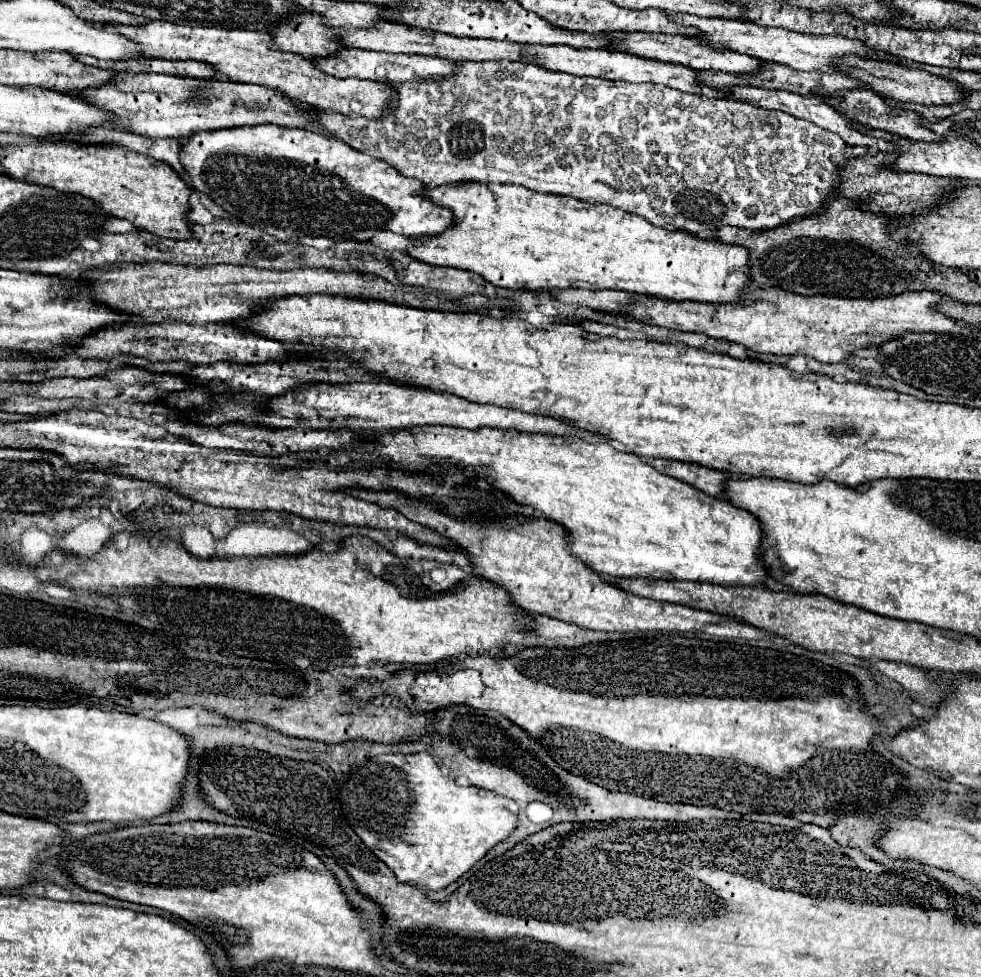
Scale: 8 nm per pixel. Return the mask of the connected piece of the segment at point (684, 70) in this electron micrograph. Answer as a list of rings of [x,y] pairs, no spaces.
[[[527,45],[527,51],[535,55],[535,63],[539,67],[547,67],[549,71],[563,71],[579,77],[601,77],[609,81],[629,81],[629,83],[661,83],[683,93],[701,93],[703,83],[697,79],[697,71],[685,65],[663,63],[653,59],[643,59],[637,55],[607,51],[607,49],[573,49],[567,45]]]

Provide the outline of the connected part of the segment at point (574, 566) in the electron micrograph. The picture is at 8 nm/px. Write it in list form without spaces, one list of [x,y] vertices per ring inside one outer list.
[[[347,489],[349,495],[355,495],[357,499],[363,499],[367,503],[377,503],[383,509],[395,509],[399,513],[403,513],[407,519],[433,529],[435,533],[451,539],[469,559],[469,563],[473,565],[473,573],[479,575],[481,579],[487,581],[495,581],[495,585],[503,587],[509,595],[511,601],[525,609],[527,613],[533,615],[549,615],[553,619],[559,621],[567,621],[567,623],[575,623],[579,627],[585,629],[597,629],[597,631],[613,631],[613,633],[625,633],[625,631],[699,631],[703,625],[707,623],[719,623],[719,621],[727,621],[731,617],[723,617],[723,615],[715,615],[715,613],[707,613],[707,611],[699,611],[699,609],[691,609],[687,605],[675,605],[675,603],[663,603],[663,601],[653,601],[653,599],[645,599],[645,597],[637,597],[631,595],[623,589],[619,589],[617,585],[613,585],[611,581],[601,579],[597,573],[593,573],[591,569],[587,569],[577,557],[573,557],[569,553],[569,539],[563,533],[565,529],[559,527],[557,523],[549,523],[543,515],[539,517],[531,517],[531,519],[511,519],[511,523],[487,523],[487,527],[481,525],[473,525],[473,523],[465,523],[461,519],[455,519],[455,515],[445,513],[441,509],[437,509],[431,503],[425,503],[421,499],[411,499],[399,491],[369,491],[369,489]]]

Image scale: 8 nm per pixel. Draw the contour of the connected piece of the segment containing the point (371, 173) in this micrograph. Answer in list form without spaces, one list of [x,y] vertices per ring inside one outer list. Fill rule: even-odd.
[[[253,125],[253,127],[229,127],[229,129],[217,129],[217,131],[201,131],[201,133],[195,133],[191,135],[187,141],[181,143],[181,149],[179,149],[179,161],[187,173],[187,183],[191,189],[199,191],[199,193],[205,193],[207,197],[211,197],[213,203],[217,203],[221,209],[225,209],[229,213],[229,217],[235,217],[237,221],[245,223],[245,225],[253,225],[253,227],[259,227],[263,229],[265,233],[277,237],[279,241],[291,241],[291,239],[301,239],[305,235],[311,235],[311,237],[329,237],[329,239],[335,239],[335,241],[369,241],[371,235],[375,231],[381,231],[381,229],[387,229],[391,233],[397,233],[397,235],[405,235],[405,237],[419,237],[419,235],[437,235],[437,233],[443,233],[447,227],[453,225],[453,215],[449,209],[445,207],[439,207],[435,203],[431,203],[425,195],[423,195],[423,183],[419,183],[417,179],[407,179],[403,175],[399,175],[393,167],[389,167],[387,163],[379,161],[379,159],[373,159],[365,153],[359,153],[351,147],[347,147],[347,143],[335,139],[335,137],[329,137],[329,135],[323,135],[323,133],[313,133],[313,131],[307,131],[307,129],[289,129],[289,127],[279,127],[279,125]]]

